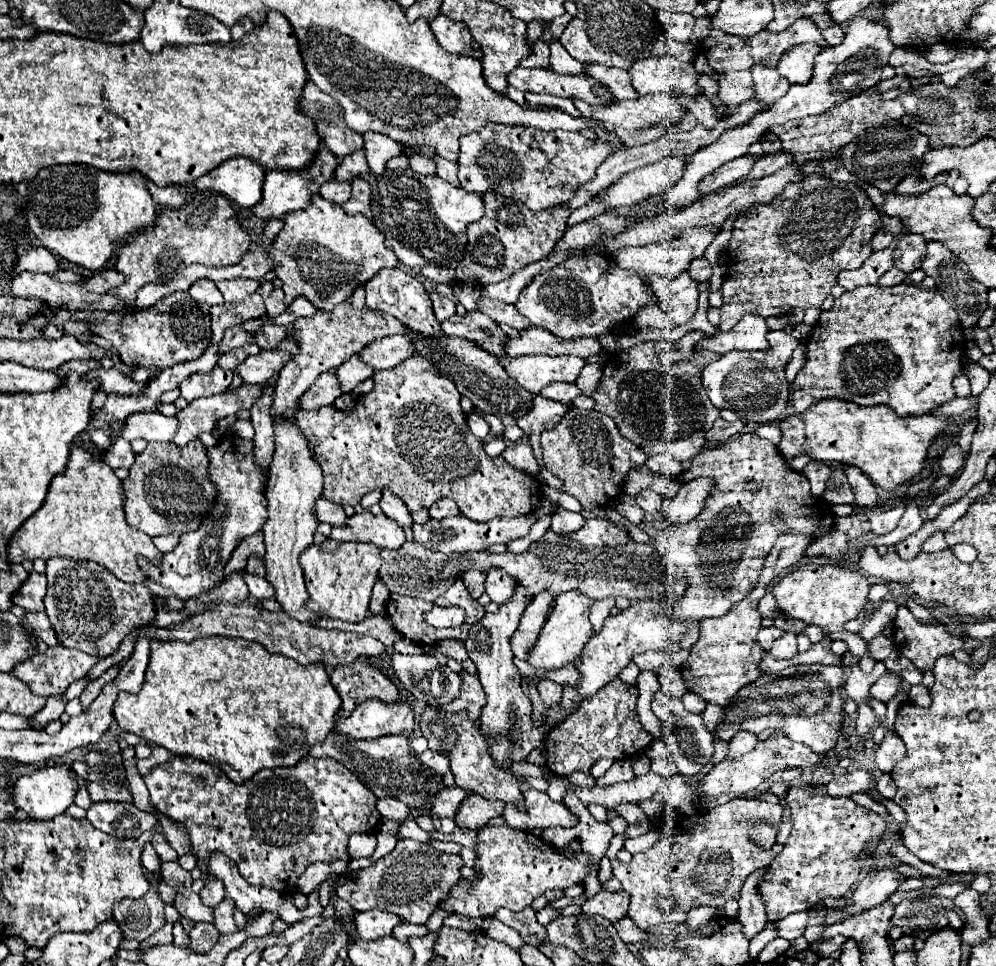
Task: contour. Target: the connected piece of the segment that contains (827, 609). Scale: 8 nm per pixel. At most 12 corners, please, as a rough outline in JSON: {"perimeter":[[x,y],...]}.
{"perimeter":[[804,564],[774,582],[784,616],[822,628],[848,652],[868,642],[846,632],[870,584],[856,564]]}

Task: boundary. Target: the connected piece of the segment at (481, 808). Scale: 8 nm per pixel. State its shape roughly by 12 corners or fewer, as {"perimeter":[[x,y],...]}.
{"perimeter":[[472,794],[454,820],[460,828],[482,828],[500,816],[502,800]]}

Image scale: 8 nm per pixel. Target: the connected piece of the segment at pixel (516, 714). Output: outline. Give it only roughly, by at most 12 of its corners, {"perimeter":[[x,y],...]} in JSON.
{"perimeter":[[514,596],[470,628],[464,642],[488,696],[480,730],[504,768],[543,749],[548,728],[532,702],[508,688],[510,636],[532,600]]}

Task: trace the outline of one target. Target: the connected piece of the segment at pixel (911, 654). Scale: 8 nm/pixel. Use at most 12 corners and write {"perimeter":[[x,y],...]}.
{"perimeter":[[900,606],[894,648],[918,670],[960,650],[964,638],[918,622]]}

